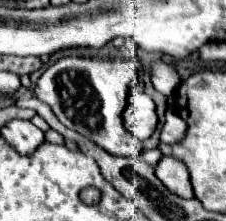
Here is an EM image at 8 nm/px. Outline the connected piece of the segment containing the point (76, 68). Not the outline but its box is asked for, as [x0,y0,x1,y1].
[35,56,143,158]

